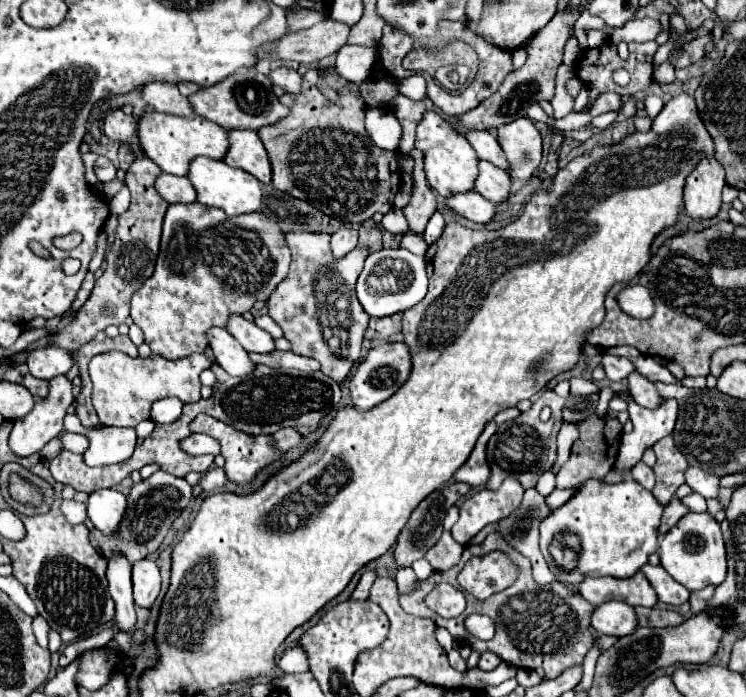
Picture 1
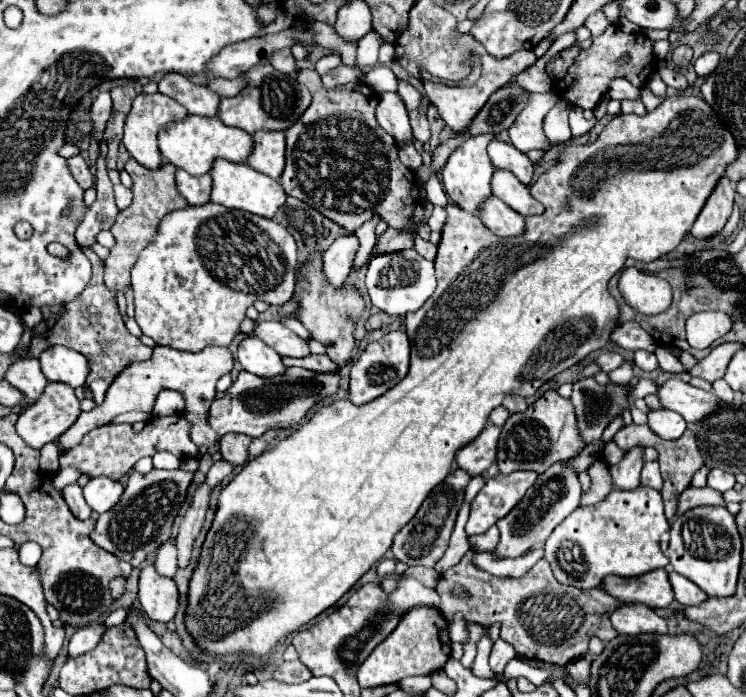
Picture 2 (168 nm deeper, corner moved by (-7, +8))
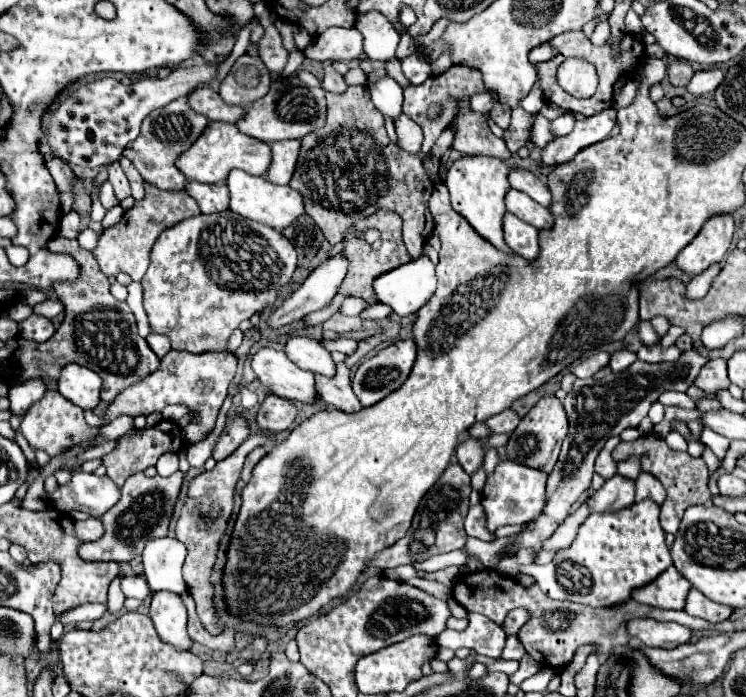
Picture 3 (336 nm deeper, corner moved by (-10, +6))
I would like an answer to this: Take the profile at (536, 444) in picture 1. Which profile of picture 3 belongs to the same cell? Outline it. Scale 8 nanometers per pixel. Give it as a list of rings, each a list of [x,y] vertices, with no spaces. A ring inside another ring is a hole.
[[[544,396],[522,418],[518,428],[510,434],[510,440],[506,444],[508,460],[514,460],[514,462],[520,462],[524,466],[548,472],[548,464],[552,464],[552,468],[554,468],[554,462],[558,460],[560,446],[562,446],[562,440],[566,438],[566,434],[568,434],[568,416],[564,412],[562,402],[556,396]]]

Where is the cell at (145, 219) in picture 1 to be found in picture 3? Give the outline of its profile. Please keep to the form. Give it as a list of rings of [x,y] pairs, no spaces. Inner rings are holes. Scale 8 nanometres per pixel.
[[[148,182],[144,184],[144,188],[146,188],[146,196],[142,200],[134,202],[134,206],[124,212],[122,220],[116,226],[106,228],[100,234],[98,246],[92,252],[100,264],[100,270],[106,276],[118,276],[120,272],[126,272],[132,278],[142,278],[142,274],[146,272],[146,266],[148,266],[150,246],[154,244],[154,238],[158,238],[158,234],[166,226],[172,226],[174,222],[180,222],[182,218],[200,214],[198,204],[186,192],[158,190],[156,186],[152,186]]]

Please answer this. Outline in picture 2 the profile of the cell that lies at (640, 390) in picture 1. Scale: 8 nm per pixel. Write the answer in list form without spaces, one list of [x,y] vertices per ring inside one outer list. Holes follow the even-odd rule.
[[[669,378],[663,386],[659,386],[657,396],[665,408],[679,412],[691,424],[699,424],[699,420],[705,420],[711,412],[719,412],[723,406],[713,392],[693,388],[679,378]]]

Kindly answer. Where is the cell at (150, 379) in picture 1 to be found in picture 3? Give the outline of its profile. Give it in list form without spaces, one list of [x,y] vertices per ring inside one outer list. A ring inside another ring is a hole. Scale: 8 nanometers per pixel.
[[[170,350],[162,360],[160,368],[146,376],[142,382],[136,382],[122,390],[114,402],[108,404],[108,408],[102,412],[102,420],[112,422],[114,418],[128,414],[128,416],[142,416],[150,412],[162,412],[168,404],[180,404],[188,408],[188,424],[182,431],[186,444],[200,442],[204,436],[210,434],[210,430],[216,424],[218,412],[222,408],[222,402],[228,394],[228,386],[236,374],[236,356],[230,352],[176,352]]]

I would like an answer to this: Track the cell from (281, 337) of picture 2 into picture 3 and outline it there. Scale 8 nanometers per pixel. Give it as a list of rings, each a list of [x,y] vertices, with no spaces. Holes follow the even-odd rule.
[[[290,336],[284,346],[286,356],[304,370],[320,372],[324,376],[334,376],[334,362],[330,352],[324,350],[316,340],[306,336]]]

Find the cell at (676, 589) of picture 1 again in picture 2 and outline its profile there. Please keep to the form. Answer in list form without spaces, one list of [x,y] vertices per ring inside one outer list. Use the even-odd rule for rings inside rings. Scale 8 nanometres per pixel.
[[[669,572],[669,580],[673,584],[673,592],[675,592],[675,600],[683,606],[697,606],[703,604],[703,600],[707,600],[707,594],[703,590],[699,590],[691,580],[683,578],[677,572]]]

